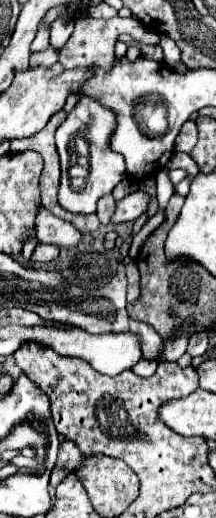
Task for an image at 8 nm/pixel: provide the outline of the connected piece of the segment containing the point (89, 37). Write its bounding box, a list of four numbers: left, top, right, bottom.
[59,16,159,70]

